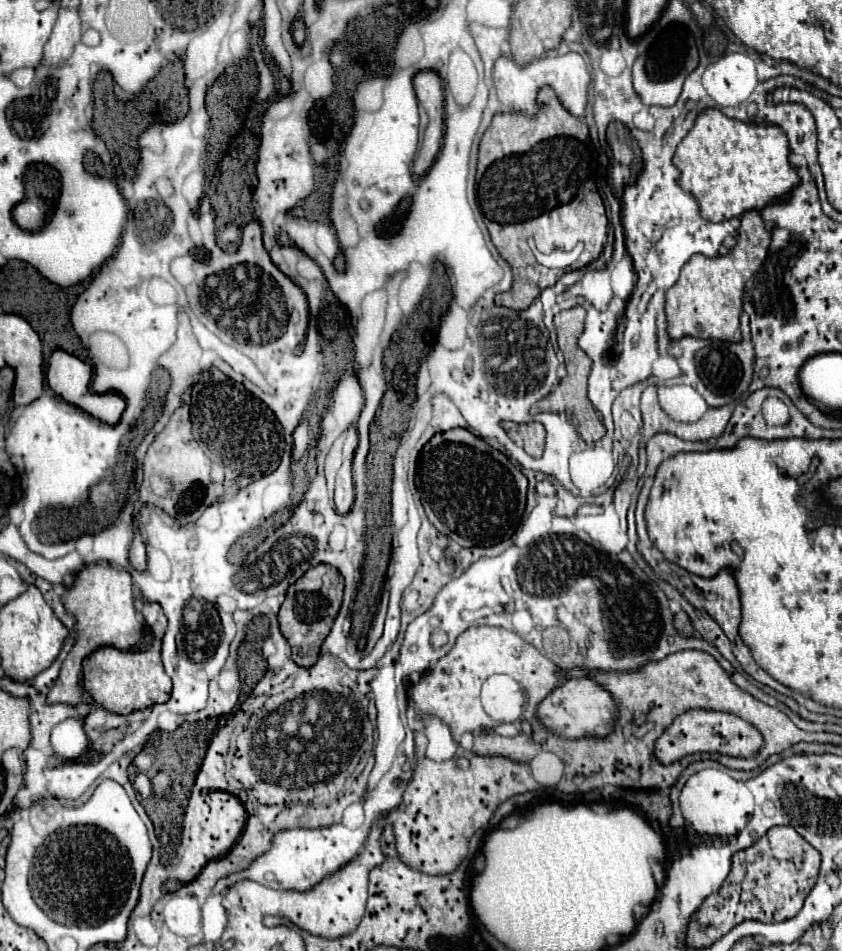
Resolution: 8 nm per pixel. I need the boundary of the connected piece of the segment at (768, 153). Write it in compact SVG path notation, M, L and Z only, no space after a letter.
M709 108L699 114L693 130L677 146L675 166L681 170L681 186L697 198L701 214L707 220L725 222L743 212L765 208L769 200L799 184L787 156L789 144L781 128L731 120L721 110Z

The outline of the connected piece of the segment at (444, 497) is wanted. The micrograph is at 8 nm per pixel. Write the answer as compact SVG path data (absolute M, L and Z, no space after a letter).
M467 428L437 432L423 446L415 484L429 522L461 548L487 548L509 540L525 512L527 478L521 468Z

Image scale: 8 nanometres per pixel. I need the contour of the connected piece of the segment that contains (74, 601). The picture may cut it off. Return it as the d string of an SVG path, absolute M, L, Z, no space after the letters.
M89 564L77 576L73 586L65 592L63 604L69 614L77 620L77 642L67 654L59 678L51 688L47 700L49 704L71 704L77 706L83 700L81 688L81 662L95 650L103 646L113 646L117 650L129 650L141 638L143 626L137 622L137 612L133 612L133 578L125 570L117 570L111 564Z

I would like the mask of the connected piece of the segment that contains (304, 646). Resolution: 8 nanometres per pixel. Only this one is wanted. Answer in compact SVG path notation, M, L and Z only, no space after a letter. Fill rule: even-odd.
M319 564L309 568L295 584L289 586L287 598L279 610L279 624L281 624L281 634L291 644L293 660L299 666L309 668L315 664L319 648L327 638L333 620L337 618L337 612L341 608L341 598L343 598L343 576L337 568L329 564ZM303 652L307 652L307 658L301 656Z

